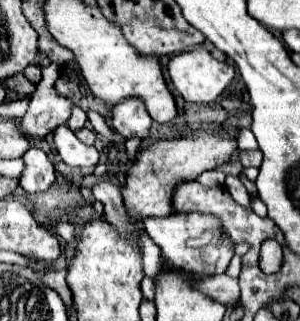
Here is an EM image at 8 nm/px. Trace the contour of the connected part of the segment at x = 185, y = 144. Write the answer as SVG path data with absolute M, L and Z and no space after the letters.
M228 127L222 129L220 133L212 133L212 131L194 131L190 137L174 137L168 141L158 141L154 145L150 145L148 149L144 149L140 153L140 157L136 159L136 163L128 169L128 177L126 177L126 187L122 191L124 197L124 205L128 215L142 227L140 217L166 217L172 213L172 191L180 181L192 181L196 179L202 171L206 169L214 169L222 163L226 163L230 159L230 155L236 149L236 127Z

